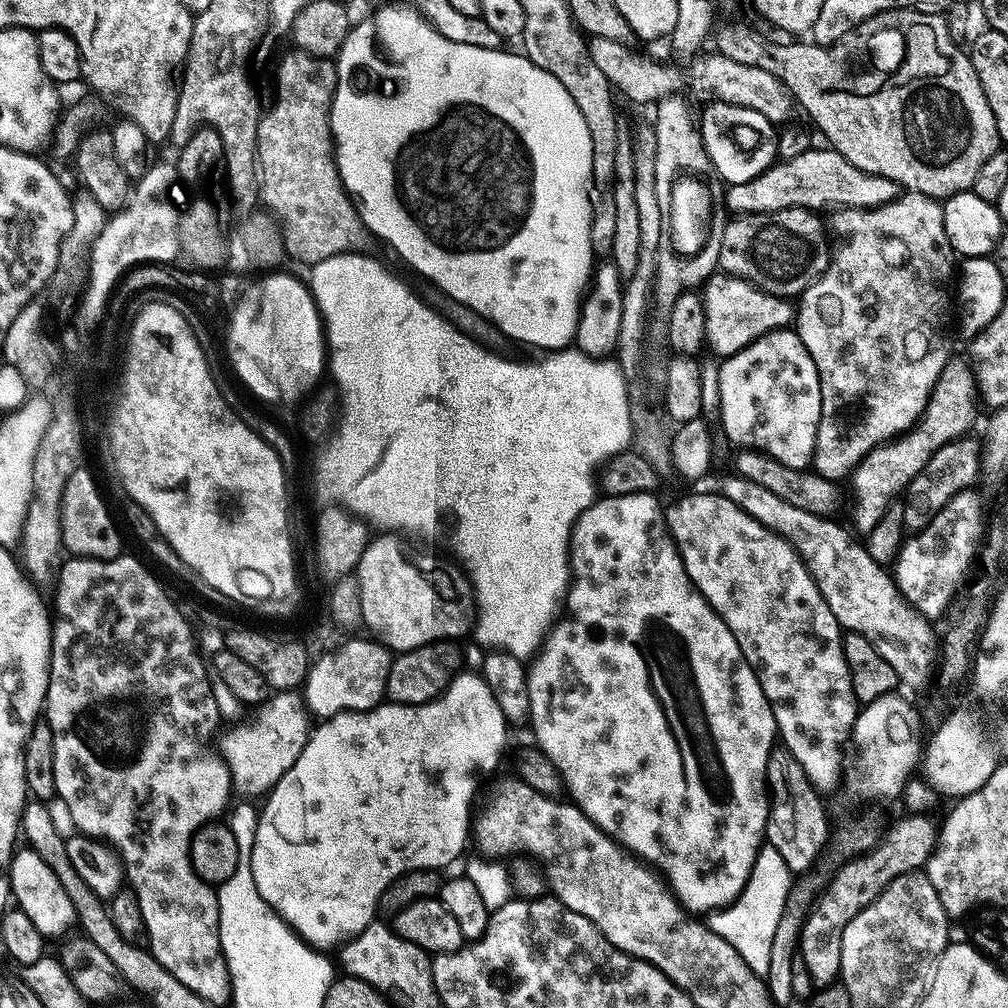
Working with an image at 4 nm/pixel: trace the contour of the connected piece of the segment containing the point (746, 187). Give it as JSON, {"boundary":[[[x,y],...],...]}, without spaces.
{"boundary":[[[831,146],[807,148],[798,158],[772,162],[748,182],[728,184],[724,200],[736,216],[759,212],[777,212],[787,208],[837,210],[841,208],[874,208],[889,204],[901,195],[899,184],[890,178],[858,170],[841,152]]]}

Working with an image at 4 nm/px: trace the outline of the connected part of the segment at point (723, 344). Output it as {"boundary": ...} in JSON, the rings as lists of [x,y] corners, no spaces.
{"boundary":[[[715,271],[702,285],[702,299],[706,312],[706,344],[720,358],[733,356],[750,342],[762,338],[768,332],[788,328],[794,320],[794,304],[791,299],[766,294],[737,276]]]}

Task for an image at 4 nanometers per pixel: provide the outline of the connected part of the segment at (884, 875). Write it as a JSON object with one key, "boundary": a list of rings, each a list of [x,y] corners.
{"boundary":[[[927,815],[902,816],[888,833],[883,833],[880,842],[872,849],[845,861],[832,872],[832,881],[829,879],[823,885],[815,903],[807,911],[801,926],[799,951],[806,960],[806,968],[817,989],[827,988],[840,980],[842,936],[850,920],[877,899],[894,878],[908,871],[923,869],[928,863],[928,856],[936,846],[937,825],[932,825]]]}

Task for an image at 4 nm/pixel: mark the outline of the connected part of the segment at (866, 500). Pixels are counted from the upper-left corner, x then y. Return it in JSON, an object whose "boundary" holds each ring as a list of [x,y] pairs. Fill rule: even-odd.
{"boundary":[[[949,359],[934,386],[928,405],[924,407],[924,415],[904,435],[870,450],[861,458],[860,465],[852,469],[850,481],[852,492],[856,495],[857,533],[866,534],[874,530],[878,518],[886,514],[886,510],[924,469],[926,462],[930,462],[934,453],[951,440],[959,440],[967,433],[964,431],[971,426],[972,415],[978,405],[978,381],[973,365],[965,360]]]}

